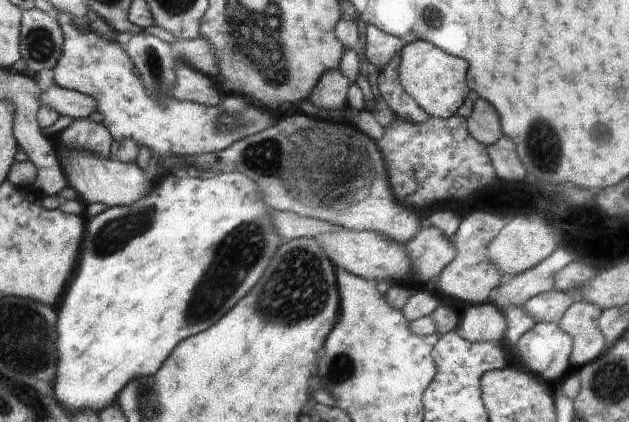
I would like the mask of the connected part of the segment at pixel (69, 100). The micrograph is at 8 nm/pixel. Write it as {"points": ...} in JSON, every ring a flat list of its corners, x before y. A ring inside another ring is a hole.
{"points":[[53,84,42,91,41,105,55,109,60,116,70,116,75,120,90,117,96,112,98,101,93,96,63,89]]}

